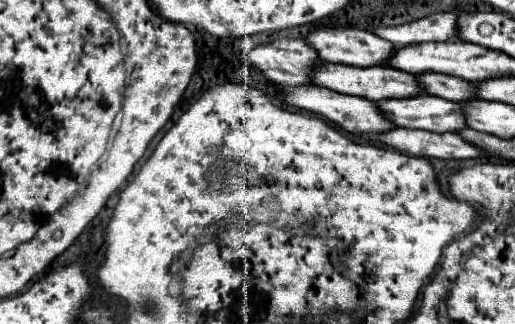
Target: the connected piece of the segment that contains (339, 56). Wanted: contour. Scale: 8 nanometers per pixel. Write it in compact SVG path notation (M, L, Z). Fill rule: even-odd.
M320 29L308 37L308 43L324 61L354 67L384 65L396 53L390 41L358 29Z

